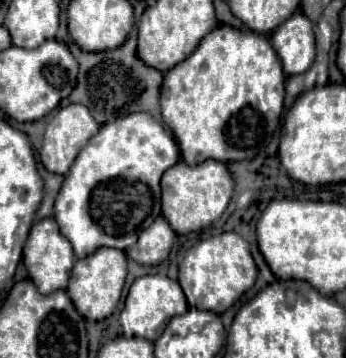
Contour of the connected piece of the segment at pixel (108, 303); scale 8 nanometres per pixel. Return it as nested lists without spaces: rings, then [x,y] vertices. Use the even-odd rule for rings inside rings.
[[[98,249],[90,257],[78,259],[74,263],[66,291],[74,301],[78,313],[82,313],[82,317],[102,321],[114,313],[122,295],[124,281],[126,281],[126,253],[120,249]]]

